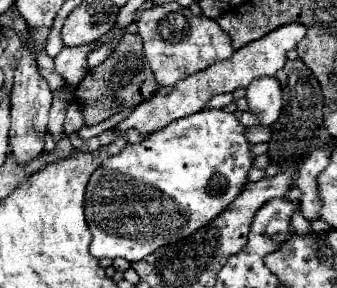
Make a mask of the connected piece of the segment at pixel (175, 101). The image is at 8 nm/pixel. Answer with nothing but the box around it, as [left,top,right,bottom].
[116,24,306,134]

